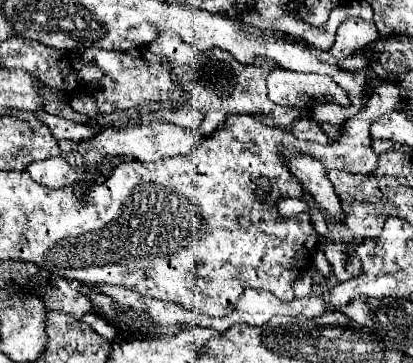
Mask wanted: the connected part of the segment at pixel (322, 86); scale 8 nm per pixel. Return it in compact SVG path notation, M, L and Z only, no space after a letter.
M273 70L273 74L267 76L267 88L269 98L283 106L309 108L323 102L349 106L347 94L329 76Z

